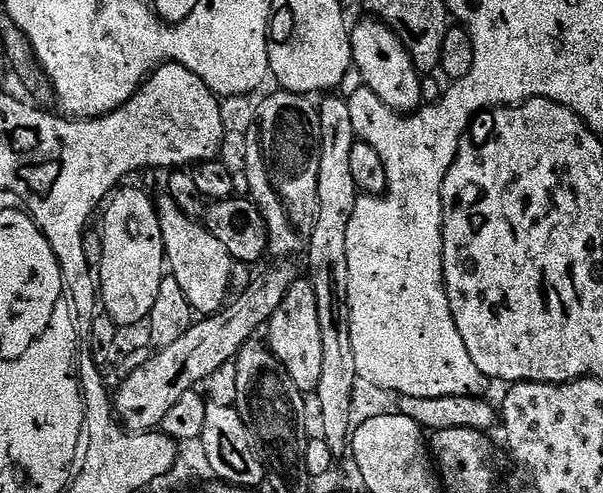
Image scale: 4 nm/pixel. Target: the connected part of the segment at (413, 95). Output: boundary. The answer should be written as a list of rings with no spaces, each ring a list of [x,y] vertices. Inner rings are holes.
[[[366,22],[349,31],[352,66],[356,74],[358,70],[362,77],[361,85],[373,90],[387,109],[399,115],[406,116],[417,111],[420,106],[418,101],[422,98],[422,86],[418,83],[420,75],[406,51],[406,45],[387,26],[378,22]]]

